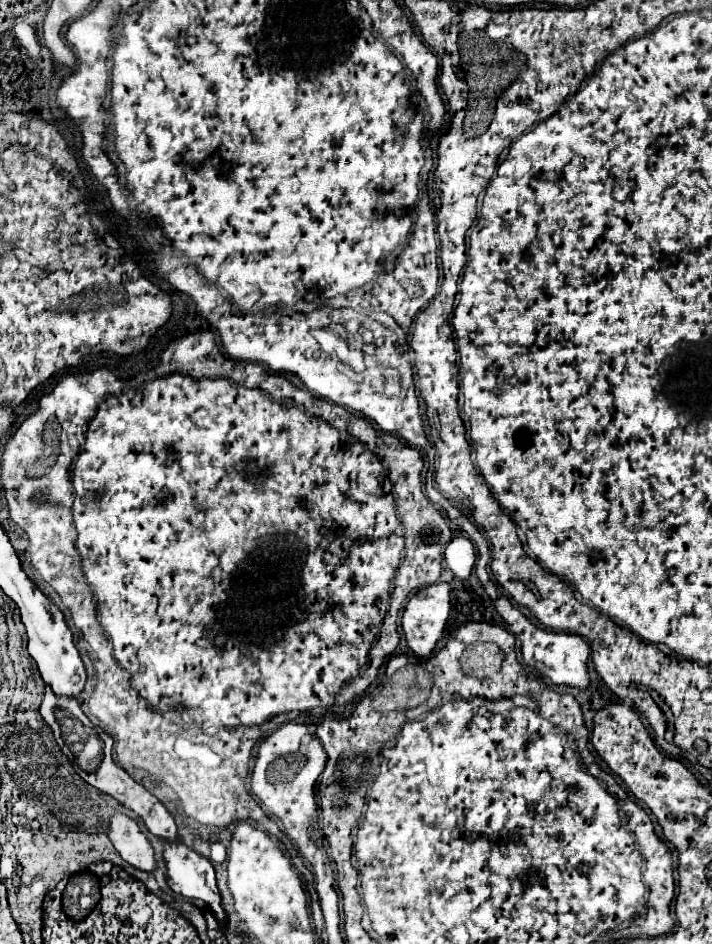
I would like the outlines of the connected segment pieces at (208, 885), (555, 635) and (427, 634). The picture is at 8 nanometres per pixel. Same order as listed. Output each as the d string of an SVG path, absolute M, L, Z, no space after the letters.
M163 841L163 847L165 847L163 859L165 859L165 863L167 863L165 875L167 875L169 887L171 887L175 893L183 895L183 897L205 901L207 907L209 907L209 909L213 911L213 915L217 917L217 921L225 923L225 917L227 917L227 915L225 915L223 907L221 907L221 895L219 895L219 889L217 889L217 883L215 883L215 869L213 869L211 861L205 859L203 855L199 855L197 851L189 849L189 847L183 845L181 841L173 841L173 843Z
M463 521L461 523L461 531L469 535L469 539L475 543L479 559L477 559L477 577L483 583L485 591L489 593L489 597L493 599L496 611L507 629L521 641L521 649L523 649L523 661L527 667L533 667L535 671L539 671L541 675L545 675L547 679L551 679L553 685L567 685L567 687L577 687L577 689L587 689L589 687L589 671L587 671L587 657L589 657L589 647L583 641L583 637L579 635L571 635L571 633L561 633L561 631L547 631L537 627L535 623L531 623L523 613L518 609L518 606L512 605L506 597L499 597L498 591L495 589L495 583L491 581L487 567L491 561L491 553L489 553L489 545L483 539L483 535L479 533L479 529L471 523L471 521Z
M435 583L419 589L405 607L401 625L407 645L417 657L429 657L437 641L443 637L451 609L449 589L449 583Z

